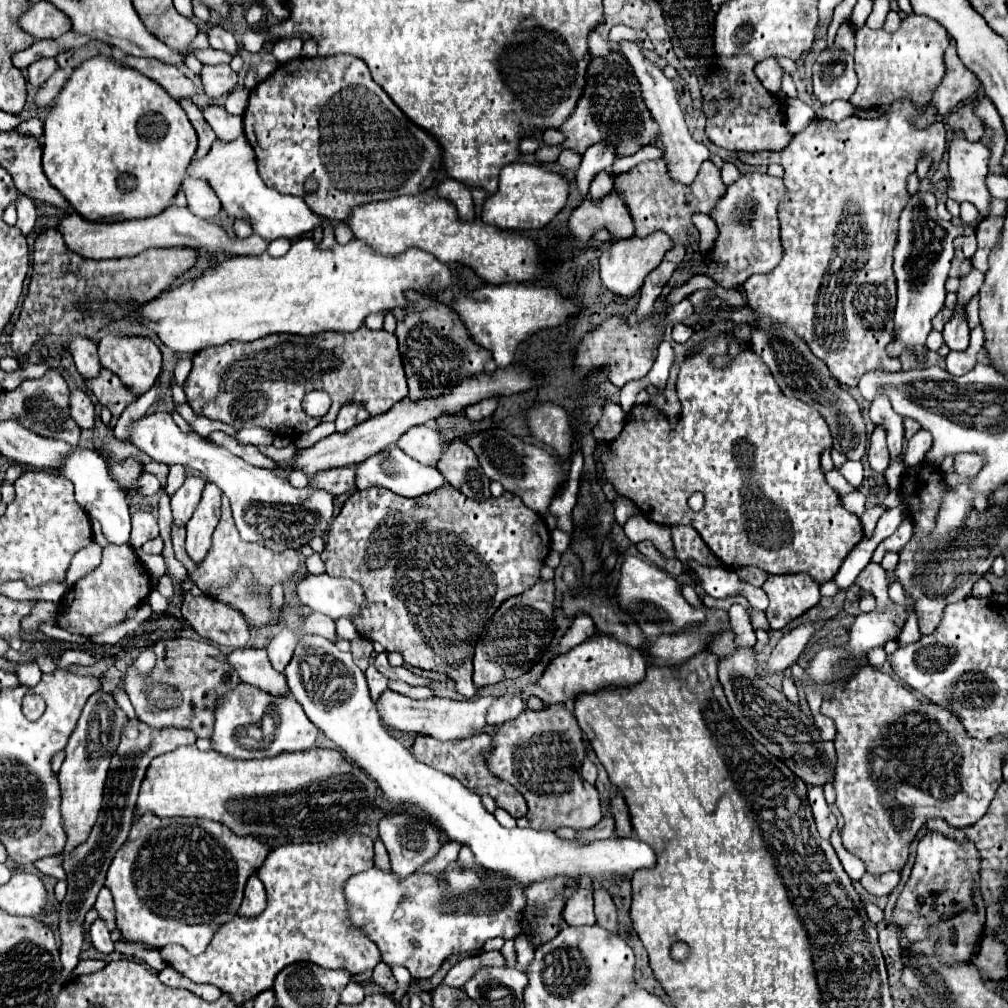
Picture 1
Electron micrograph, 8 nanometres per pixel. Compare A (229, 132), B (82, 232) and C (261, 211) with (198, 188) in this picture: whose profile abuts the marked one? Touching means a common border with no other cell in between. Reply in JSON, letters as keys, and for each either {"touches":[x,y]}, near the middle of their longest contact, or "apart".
{"A":"apart","B":{"touches":[197,215]},"C":{"touches":[210,185]}}

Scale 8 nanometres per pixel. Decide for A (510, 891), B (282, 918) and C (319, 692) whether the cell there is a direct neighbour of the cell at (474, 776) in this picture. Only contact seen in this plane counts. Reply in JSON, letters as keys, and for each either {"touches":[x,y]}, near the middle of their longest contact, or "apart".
{"A":"apart","B":"apart","C":{"touches":[443,771]}}

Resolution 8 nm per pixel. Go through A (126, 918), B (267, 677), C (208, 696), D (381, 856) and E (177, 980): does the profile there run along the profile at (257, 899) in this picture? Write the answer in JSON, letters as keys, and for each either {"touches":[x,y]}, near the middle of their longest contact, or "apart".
{"A":{"touches":[243,891]},"B":"apart","C":"apart","D":"apart","E":"apart"}

